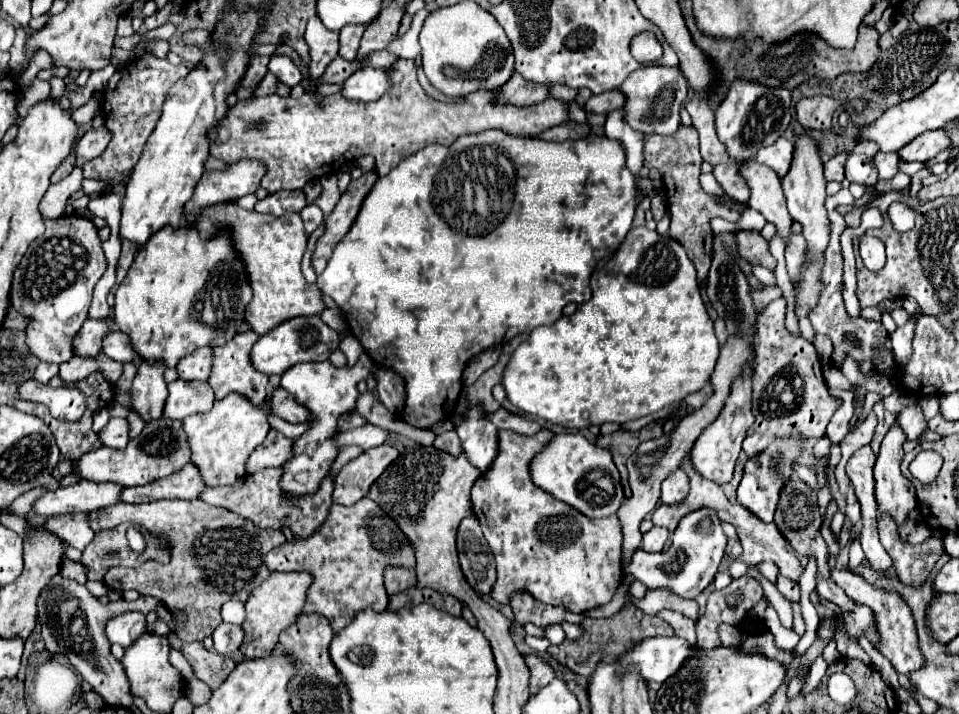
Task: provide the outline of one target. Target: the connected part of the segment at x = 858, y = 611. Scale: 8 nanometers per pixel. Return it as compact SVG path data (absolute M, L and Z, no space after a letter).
M861 604L851 614L841 612L841 616L845 620L845 626L847 626L851 638L863 636L863 628L869 626L873 622L873 618L875 618L875 614L871 612L871 608L869 606L861 606Z

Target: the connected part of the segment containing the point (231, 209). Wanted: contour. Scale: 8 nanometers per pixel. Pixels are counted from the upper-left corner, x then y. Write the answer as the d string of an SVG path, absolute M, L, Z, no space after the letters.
M215 204L201 216L187 220L201 230L203 238L211 238L211 234L223 224L233 230L233 244L247 264L253 288L253 300L247 306L247 322L251 324L251 330L267 334L271 328L283 324L283 320L291 320L295 316L321 316L325 310L323 292L315 284L309 284L301 274L301 258L307 250L307 232L299 214L269 216L255 210L243 210L237 204Z

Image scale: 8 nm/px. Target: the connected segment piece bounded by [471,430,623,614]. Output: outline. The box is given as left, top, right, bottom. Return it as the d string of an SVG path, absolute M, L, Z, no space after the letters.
M501 430L499 454L491 468L473 484L471 502L497 562L497 580L489 596L505 606L511 602L511 596L521 590L539 602L581 614L607 604L623 582L621 526L617 516L591 520L569 504L535 488L529 464L551 438L553 434L547 430L535 436Z

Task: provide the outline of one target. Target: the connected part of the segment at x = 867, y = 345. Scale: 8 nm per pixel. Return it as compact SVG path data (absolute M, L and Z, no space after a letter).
M842 188L833 196L826 198L825 207L828 211L829 220L831 222L831 236L829 240L829 248L825 250L825 268L823 268L823 284L825 284L825 290L819 298L819 304L817 308L811 312L809 320L813 324L813 328L819 332L819 334L825 334L831 338L833 342L833 354L831 354L831 360L833 360L833 366L839 370L841 364L843 364L843 356L851 356L855 362L883 362L881 356L877 356L877 352L885 352L885 342L889 338L889 332L885 330L885 326L881 322L875 322L875 320L865 320L861 316L857 316L855 320L851 320L851 316L847 316L847 310L843 306L843 298L841 298L841 276L843 276L843 256L841 256L841 246L839 246L839 232L843 230L845 226L844 217L841 216L836 207L841 203L855 202L855 198L852 196L848 188Z

